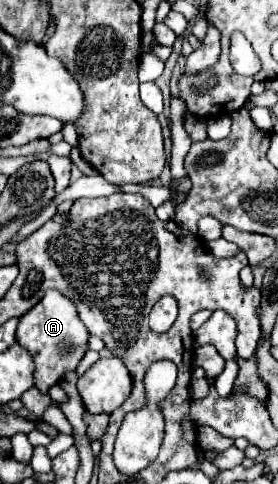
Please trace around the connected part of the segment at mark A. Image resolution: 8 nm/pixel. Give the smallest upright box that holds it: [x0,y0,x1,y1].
[17,289,89,393]

